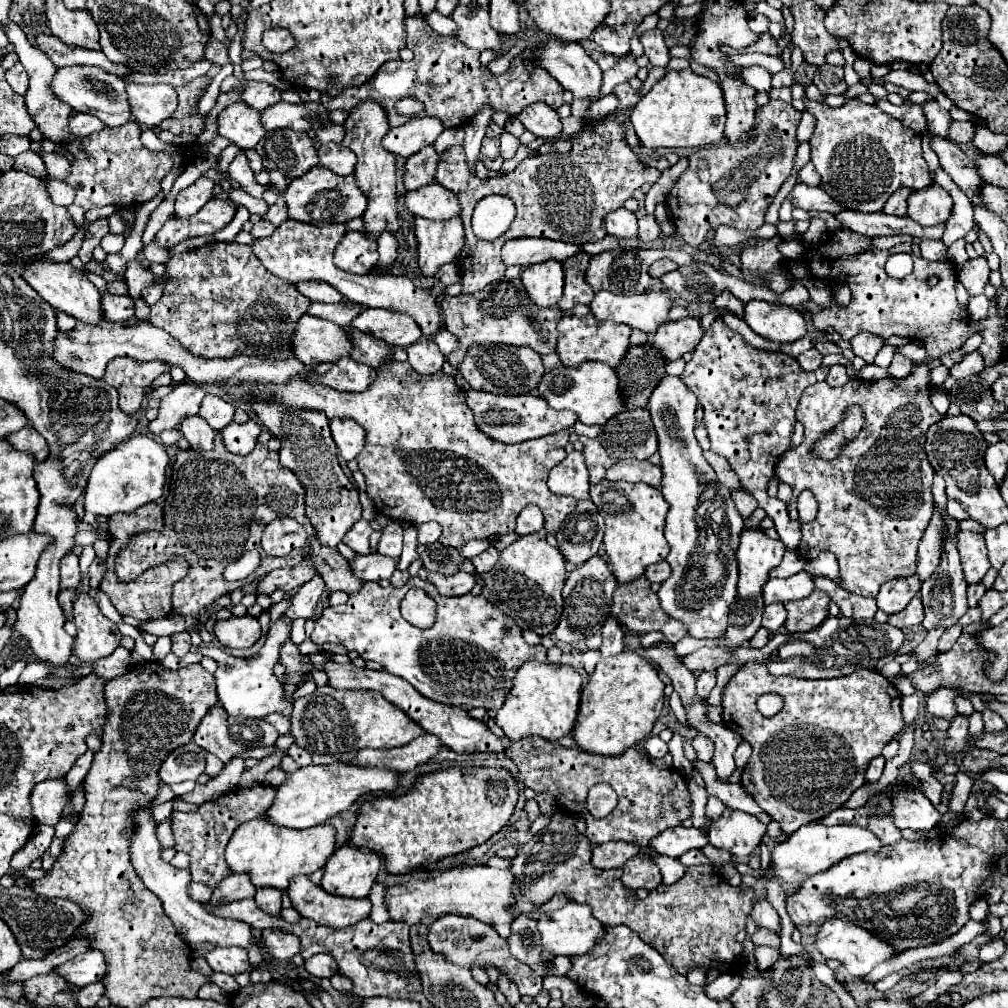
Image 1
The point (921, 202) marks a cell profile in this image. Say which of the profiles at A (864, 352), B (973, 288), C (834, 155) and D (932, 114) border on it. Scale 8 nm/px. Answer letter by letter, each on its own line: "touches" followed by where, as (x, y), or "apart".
A: apart
B: apart
C: touches (924, 187)
D: apart

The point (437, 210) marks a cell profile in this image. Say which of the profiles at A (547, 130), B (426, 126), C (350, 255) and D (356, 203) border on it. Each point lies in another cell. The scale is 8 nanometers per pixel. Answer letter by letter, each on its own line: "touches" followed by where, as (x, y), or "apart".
A: apart
B: apart
C: apart
D: apart

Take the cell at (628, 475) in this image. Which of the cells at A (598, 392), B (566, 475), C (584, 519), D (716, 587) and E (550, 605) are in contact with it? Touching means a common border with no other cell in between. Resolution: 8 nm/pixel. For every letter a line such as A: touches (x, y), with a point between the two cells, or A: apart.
A: apart
B: apart
C: apart
D: touches (662, 476)
E: apart

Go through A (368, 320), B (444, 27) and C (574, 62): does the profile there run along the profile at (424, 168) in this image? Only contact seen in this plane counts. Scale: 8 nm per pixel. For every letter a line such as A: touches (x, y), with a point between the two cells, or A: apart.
A: apart
B: apart
C: apart

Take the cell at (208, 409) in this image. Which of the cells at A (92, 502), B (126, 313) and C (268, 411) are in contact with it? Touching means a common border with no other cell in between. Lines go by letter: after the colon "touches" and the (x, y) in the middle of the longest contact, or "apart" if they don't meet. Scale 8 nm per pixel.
A: apart
B: apart
C: apart

